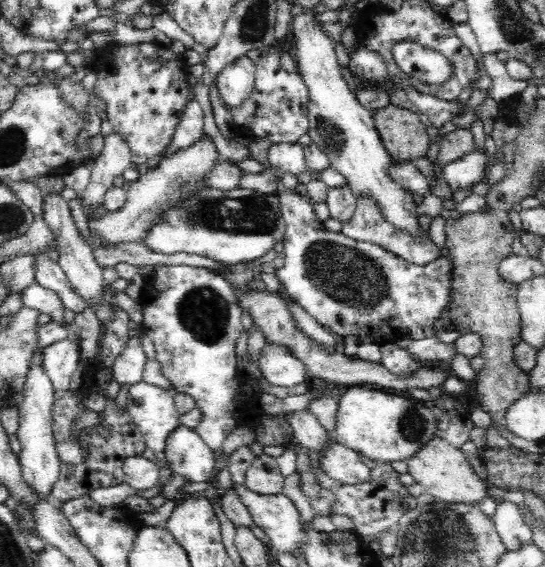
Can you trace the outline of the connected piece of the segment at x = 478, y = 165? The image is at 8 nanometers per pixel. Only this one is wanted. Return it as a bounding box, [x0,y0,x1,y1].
[442,152,488,193]

